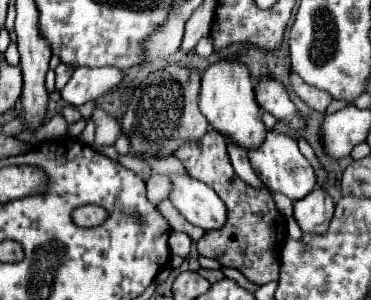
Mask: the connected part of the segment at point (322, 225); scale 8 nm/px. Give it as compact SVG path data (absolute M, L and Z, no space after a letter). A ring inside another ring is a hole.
M316 187L307 197L295 203L293 217L303 233L321 235L327 233L335 203L326 190Z

